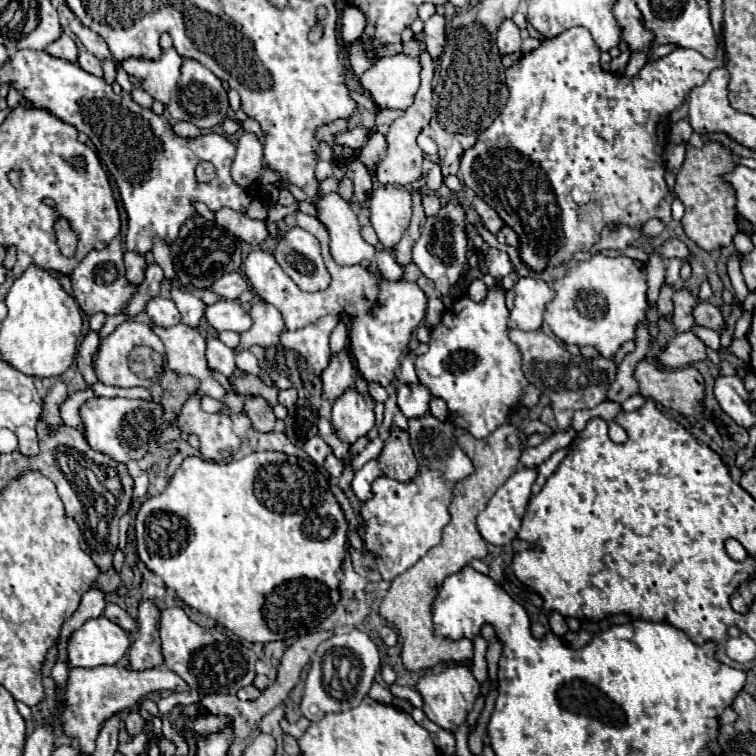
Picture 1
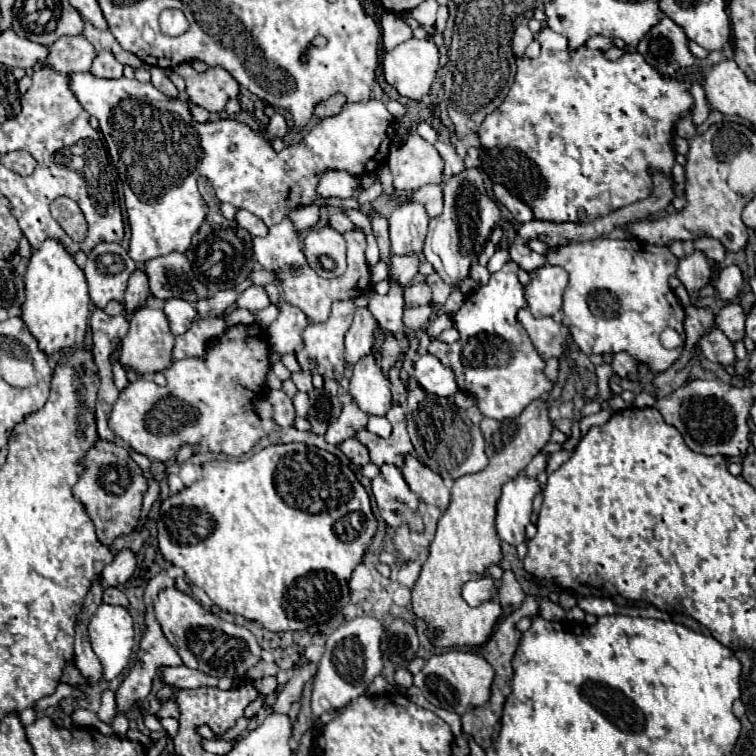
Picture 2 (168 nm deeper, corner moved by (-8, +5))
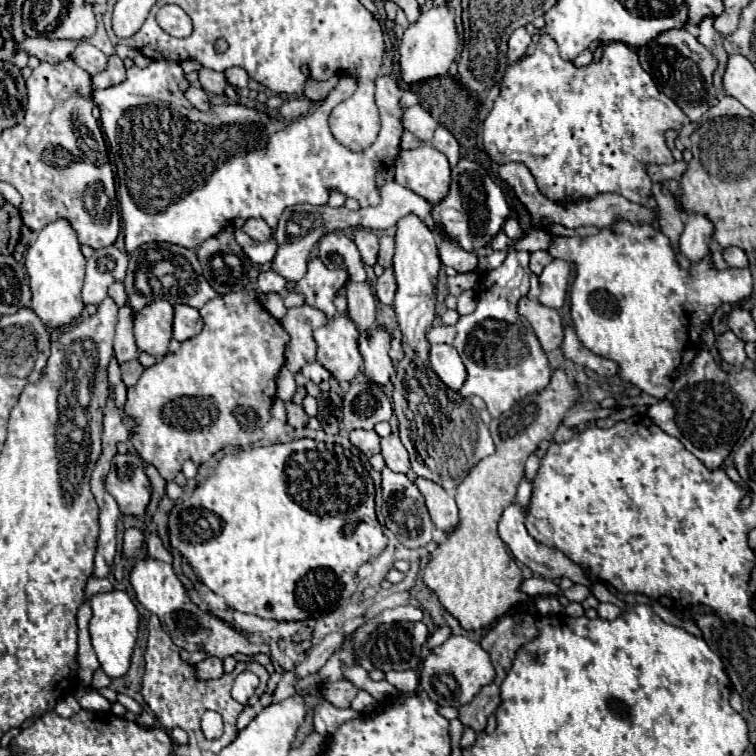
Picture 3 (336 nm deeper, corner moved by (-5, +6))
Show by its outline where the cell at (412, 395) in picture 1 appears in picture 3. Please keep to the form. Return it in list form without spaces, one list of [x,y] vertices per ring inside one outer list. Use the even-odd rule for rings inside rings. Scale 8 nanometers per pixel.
[[[440,343],[440,345],[432,345],[430,349],[430,361],[432,367],[436,369],[438,377],[454,391],[458,391],[464,381],[466,381],[466,369],[464,363],[458,355],[458,351],[452,345]]]

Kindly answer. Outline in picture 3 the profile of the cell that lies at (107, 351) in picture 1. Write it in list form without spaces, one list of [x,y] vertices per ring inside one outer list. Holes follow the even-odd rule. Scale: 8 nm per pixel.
[[[164,299],[152,301],[152,305],[146,305],[140,313],[136,313],[134,337],[138,349],[162,359],[172,339],[172,319],[174,307]]]

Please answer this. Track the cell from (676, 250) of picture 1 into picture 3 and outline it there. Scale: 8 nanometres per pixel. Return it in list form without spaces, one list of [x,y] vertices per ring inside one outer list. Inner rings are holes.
[[[728,247],[728,249],[722,249],[722,253],[730,267],[750,267],[748,257],[740,247]]]

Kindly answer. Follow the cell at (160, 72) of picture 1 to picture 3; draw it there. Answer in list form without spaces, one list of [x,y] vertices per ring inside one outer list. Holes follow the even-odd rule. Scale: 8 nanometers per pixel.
[[[164,5],[158,11],[156,21],[160,21],[160,27],[174,37],[188,37],[188,33],[192,33],[192,19],[178,5]]]

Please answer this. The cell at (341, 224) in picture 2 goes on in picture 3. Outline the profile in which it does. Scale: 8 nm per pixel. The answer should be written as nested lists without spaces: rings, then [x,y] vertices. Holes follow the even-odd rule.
[[[354,229],[354,241],[360,249],[362,261],[366,265],[374,265],[376,263],[376,253],[378,253],[378,235],[366,229]]]

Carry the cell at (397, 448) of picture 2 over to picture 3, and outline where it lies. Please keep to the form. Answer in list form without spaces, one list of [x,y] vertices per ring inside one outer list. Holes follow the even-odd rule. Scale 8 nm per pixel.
[[[390,435],[388,439],[382,439],[382,455],[386,461],[386,467],[394,473],[410,473],[410,461],[404,445],[400,443],[398,435]]]

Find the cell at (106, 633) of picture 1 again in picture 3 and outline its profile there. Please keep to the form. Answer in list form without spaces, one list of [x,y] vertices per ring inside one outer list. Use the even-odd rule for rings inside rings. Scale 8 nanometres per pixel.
[[[110,591],[110,593],[96,593],[90,599],[90,607],[94,611],[90,619],[90,635],[94,637],[94,651],[98,655],[100,667],[108,677],[122,677],[130,667],[130,657],[138,637],[138,623],[140,615],[126,591]]]

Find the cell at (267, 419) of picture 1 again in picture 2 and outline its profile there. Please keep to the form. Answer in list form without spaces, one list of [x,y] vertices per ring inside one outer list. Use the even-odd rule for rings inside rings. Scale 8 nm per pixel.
[[[269,390],[267,400],[273,406],[275,424],[279,424],[281,428],[289,428],[293,424],[293,418],[295,418],[295,410],[293,410],[291,398],[283,390]]]

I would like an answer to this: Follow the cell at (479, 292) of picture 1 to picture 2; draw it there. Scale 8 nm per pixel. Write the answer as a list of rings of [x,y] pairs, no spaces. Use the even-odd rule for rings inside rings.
[[[475,264],[475,266],[471,266],[471,280],[477,284],[477,286],[483,286],[483,284],[487,284],[489,282],[489,270],[485,268],[485,266],[481,266],[481,264]]]

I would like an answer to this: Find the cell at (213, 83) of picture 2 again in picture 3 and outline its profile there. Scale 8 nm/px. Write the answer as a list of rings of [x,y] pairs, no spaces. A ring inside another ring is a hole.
[[[230,67],[230,69],[226,69],[226,79],[234,87],[246,87],[248,81],[250,81],[248,73],[242,67]]]

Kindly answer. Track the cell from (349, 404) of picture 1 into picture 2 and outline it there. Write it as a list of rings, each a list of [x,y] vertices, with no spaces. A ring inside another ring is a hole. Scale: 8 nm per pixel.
[[[369,354],[353,366],[349,396],[369,416],[385,416],[391,408],[389,380],[383,376],[377,360]]]

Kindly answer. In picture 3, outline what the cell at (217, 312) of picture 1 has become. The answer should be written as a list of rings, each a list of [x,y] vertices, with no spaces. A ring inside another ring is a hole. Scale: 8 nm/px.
[[[272,269],[270,271],[262,271],[258,275],[258,291],[260,293],[270,293],[270,291],[280,293],[282,289],[286,289],[286,285],[288,285],[288,281],[280,273],[276,273]]]

